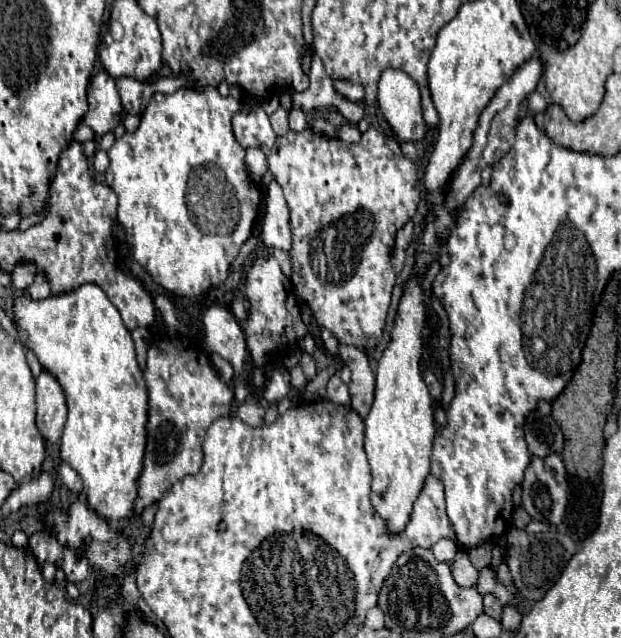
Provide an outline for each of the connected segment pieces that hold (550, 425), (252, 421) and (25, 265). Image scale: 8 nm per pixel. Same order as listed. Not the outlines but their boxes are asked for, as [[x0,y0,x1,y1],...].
[[523,409,563,457],[239,403,265,427],[12,261,36,291]]

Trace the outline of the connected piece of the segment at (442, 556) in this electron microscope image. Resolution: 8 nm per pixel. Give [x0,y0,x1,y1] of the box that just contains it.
[433,539,457,563]

